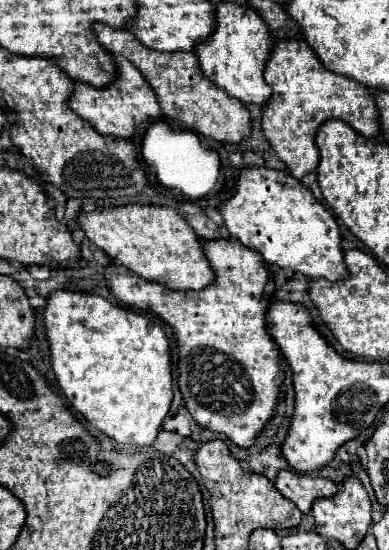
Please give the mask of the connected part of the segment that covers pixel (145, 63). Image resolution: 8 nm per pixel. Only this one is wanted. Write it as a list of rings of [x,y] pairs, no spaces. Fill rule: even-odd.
[[[96,23],[94,33],[96,33],[98,41],[110,53],[118,53],[118,55],[126,57],[140,69],[140,73],[152,85],[152,89],[160,101],[162,113],[168,119],[184,123],[184,127],[188,127],[190,131],[216,139],[216,141],[222,141],[222,143],[240,145],[244,139],[250,137],[252,117],[250,117],[246,105],[236,99],[230,99],[226,91],[218,89],[212,81],[208,81],[208,77],[202,73],[198,57],[194,53],[158,53],[158,51],[142,45],[134,37],[134,33],[130,33],[128,29],[112,29],[104,23]]]

